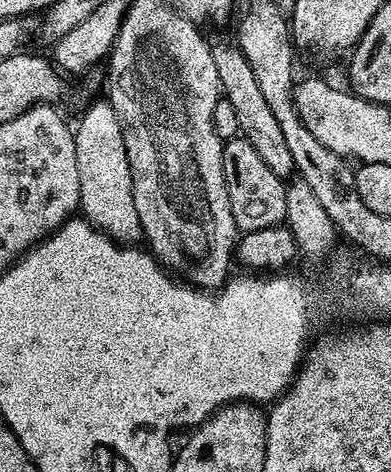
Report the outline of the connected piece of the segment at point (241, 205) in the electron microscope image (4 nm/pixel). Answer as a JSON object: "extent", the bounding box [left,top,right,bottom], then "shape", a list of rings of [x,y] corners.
{"extent":[222,135,286,233],"shape":[[[241,135],[229,138],[222,147],[222,162],[224,163],[224,183],[228,187],[228,203],[232,203],[232,219],[236,219],[236,227],[242,233],[260,231],[273,225],[281,225],[286,220],[286,185],[283,178],[276,176],[256,155],[252,143],[245,141]]]}

